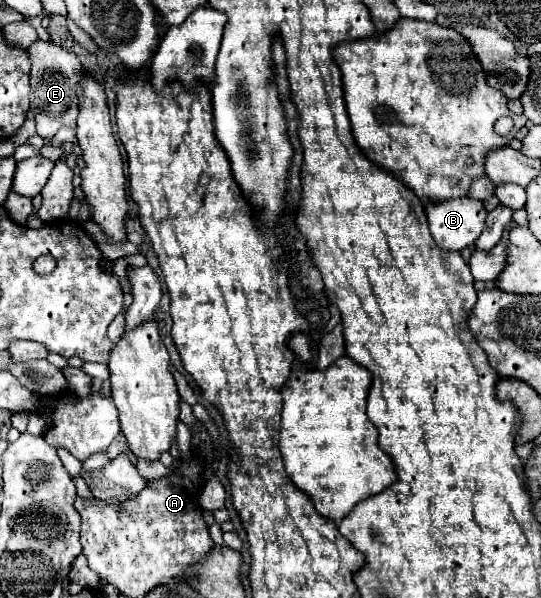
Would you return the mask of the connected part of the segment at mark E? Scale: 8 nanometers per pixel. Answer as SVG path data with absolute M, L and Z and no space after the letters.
M36 40L30 48L30 108L36 114L36 130L42 138L52 138L62 126L76 128L76 116L78 116L78 76L84 72L82 64L76 54L44 40Z

